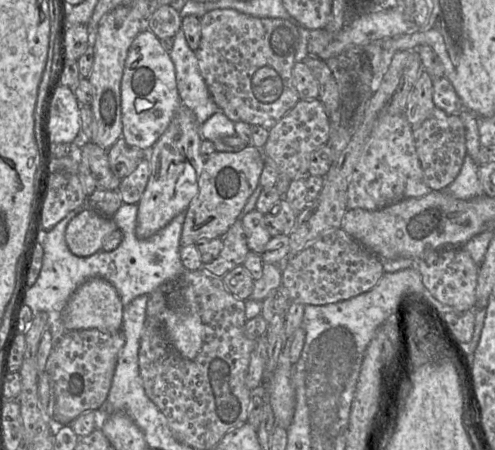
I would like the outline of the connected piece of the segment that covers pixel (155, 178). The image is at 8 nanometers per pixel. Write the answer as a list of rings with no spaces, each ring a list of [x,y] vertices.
[[[181,105],[166,131],[148,152],[151,167],[146,189],[138,204],[136,236],[147,239],[168,225],[177,215],[185,212],[198,194],[199,178],[204,161],[200,153],[203,138],[193,112]]]

